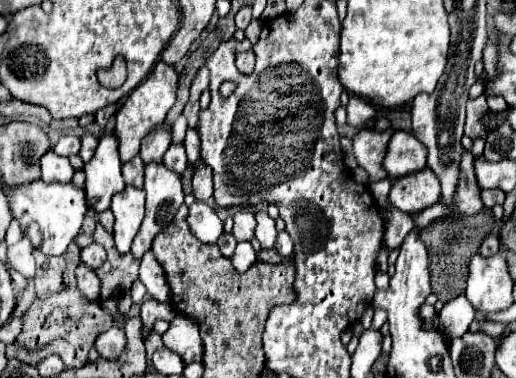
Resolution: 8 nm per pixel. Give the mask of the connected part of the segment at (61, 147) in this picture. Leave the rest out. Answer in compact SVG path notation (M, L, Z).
M62 135L60 141L52 147L54 153L58 155L64 155L64 157L70 157L70 155L76 155L80 149L80 137L76 135Z

